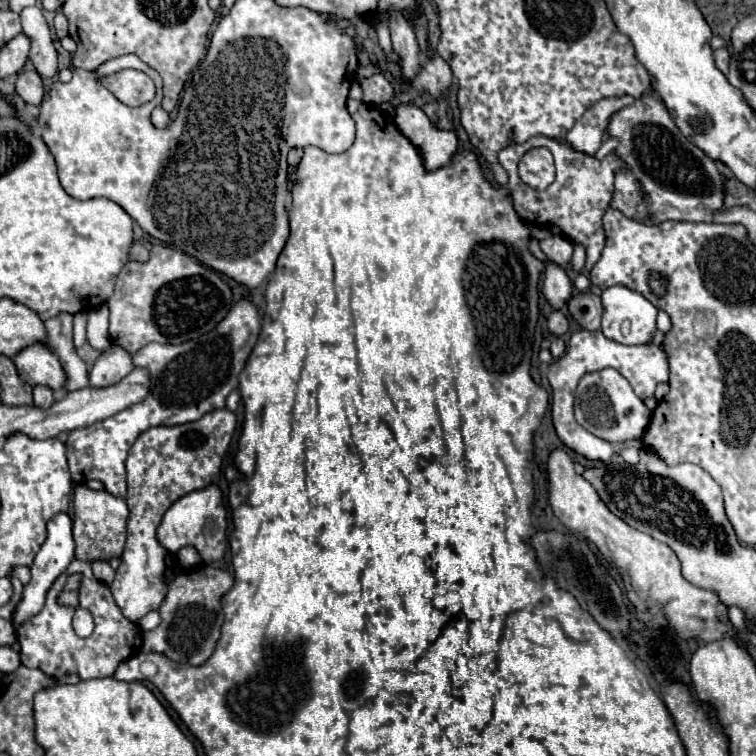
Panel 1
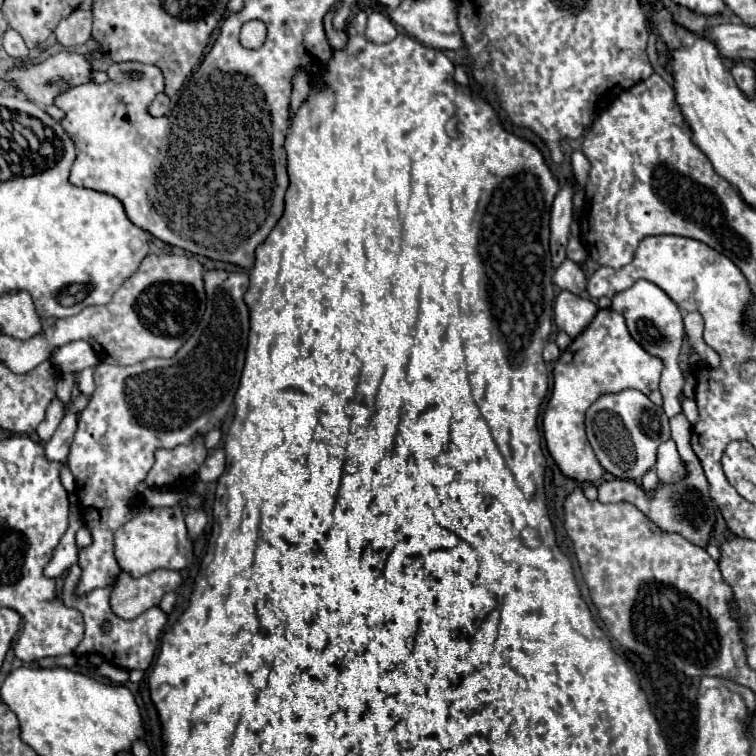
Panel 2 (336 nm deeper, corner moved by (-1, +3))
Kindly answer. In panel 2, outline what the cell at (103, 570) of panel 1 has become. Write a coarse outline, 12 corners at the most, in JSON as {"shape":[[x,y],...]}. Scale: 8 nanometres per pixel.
{"shape":[[184,506],[140,510],[114,534],[118,566],[134,578],[186,568]]}

